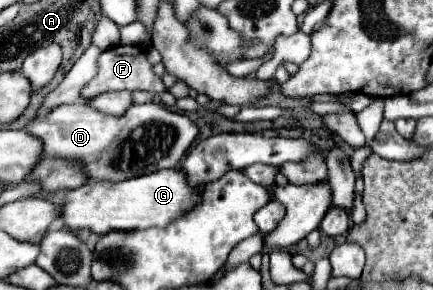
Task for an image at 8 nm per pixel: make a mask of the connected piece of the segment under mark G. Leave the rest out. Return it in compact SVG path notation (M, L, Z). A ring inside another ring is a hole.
M182 168L158 170L124 182L98 182L98 186L84 184L74 190L66 190L66 202L62 206L62 216L66 228L82 230L88 228L96 234L108 234L112 230L140 230L152 226L168 226L186 212L190 212L198 202L202 202L204 186L190 186Z

